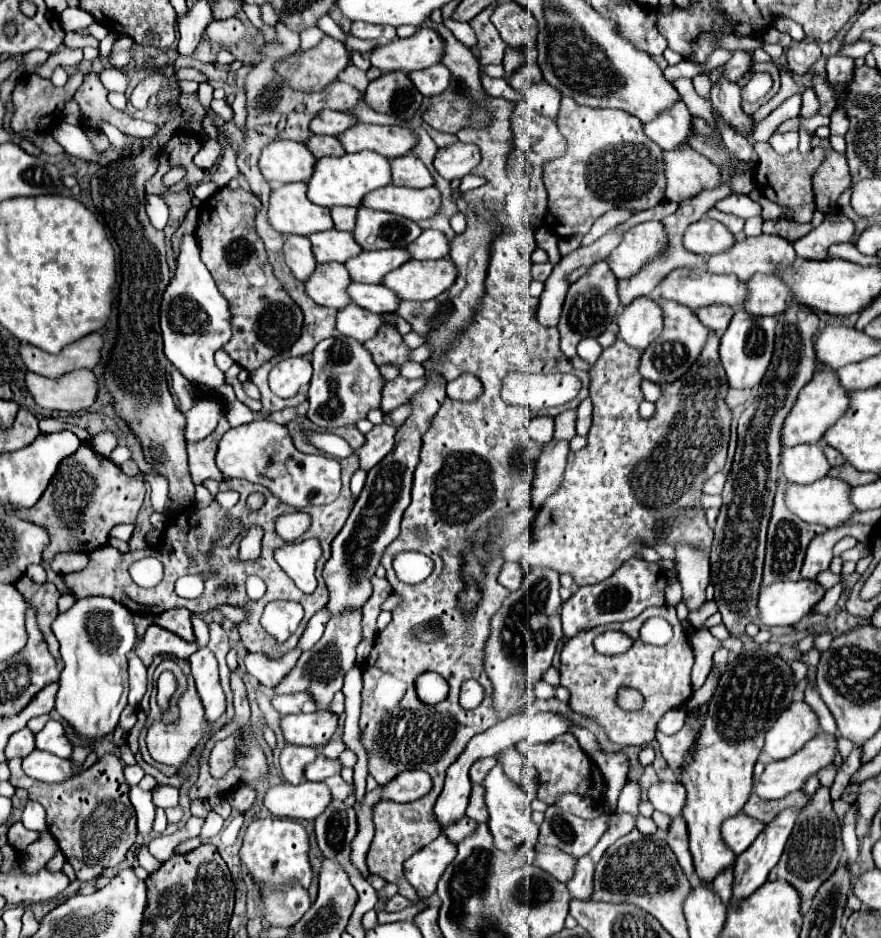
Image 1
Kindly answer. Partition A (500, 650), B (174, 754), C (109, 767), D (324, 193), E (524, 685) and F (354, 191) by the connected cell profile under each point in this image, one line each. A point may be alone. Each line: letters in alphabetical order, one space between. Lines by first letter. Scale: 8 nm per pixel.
A E
B
C
D F

